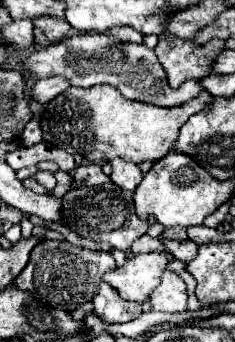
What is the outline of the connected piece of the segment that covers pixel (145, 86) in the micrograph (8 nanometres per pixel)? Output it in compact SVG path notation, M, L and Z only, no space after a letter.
M86 33L86 35L74 35L64 39L60 45L50 45L48 49L30 49L26 53L24 67L30 71L36 79L62 75L66 77L74 87L92 87L100 83L108 83L116 87L124 97L136 99L150 105L160 107L176 107L180 103L186 103L188 99L196 97L202 87L198 81L186 81L180 89L170 89L166 81L166 73L152 49L148 49L144 43L112 43L112 35L104 33Z

